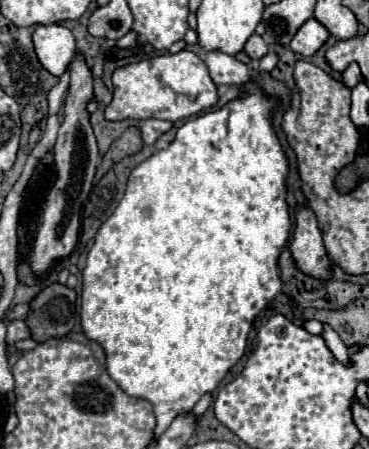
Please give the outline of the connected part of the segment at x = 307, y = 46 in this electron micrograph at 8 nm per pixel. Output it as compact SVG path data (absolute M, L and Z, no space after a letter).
M309 19L307 23L301 25L301 29L295 33L293 41L291 41L291 49L303 57L313 55L315 51L321 49L321 45L329 39L329 31L317 21L317 19Z

